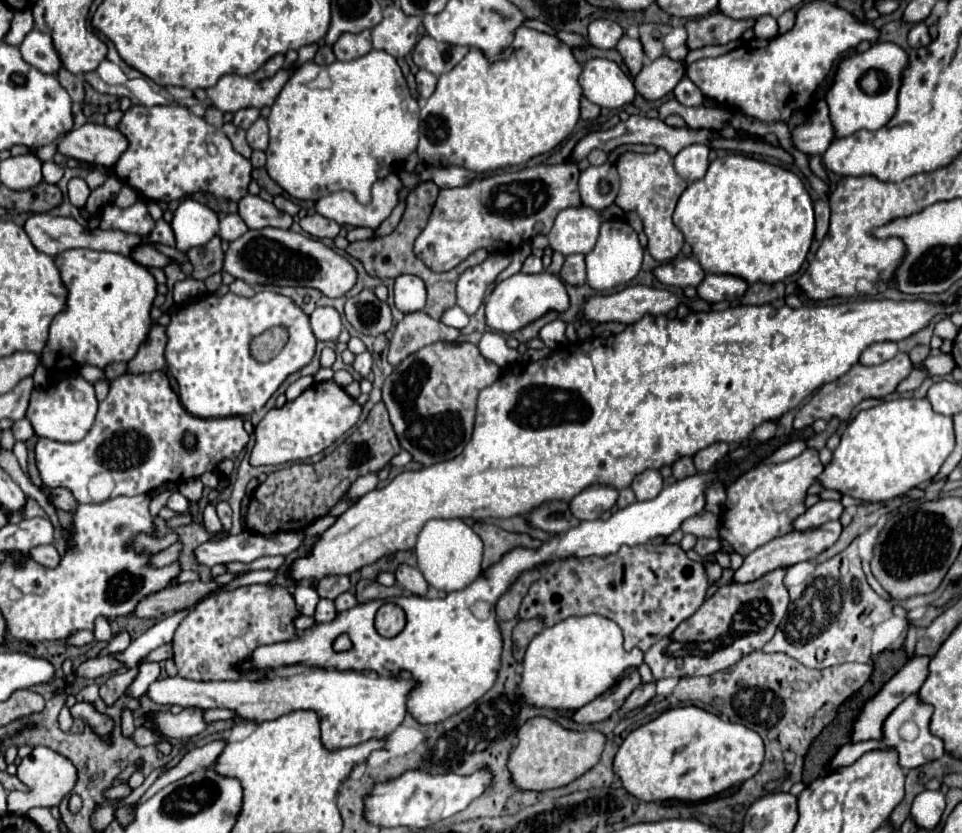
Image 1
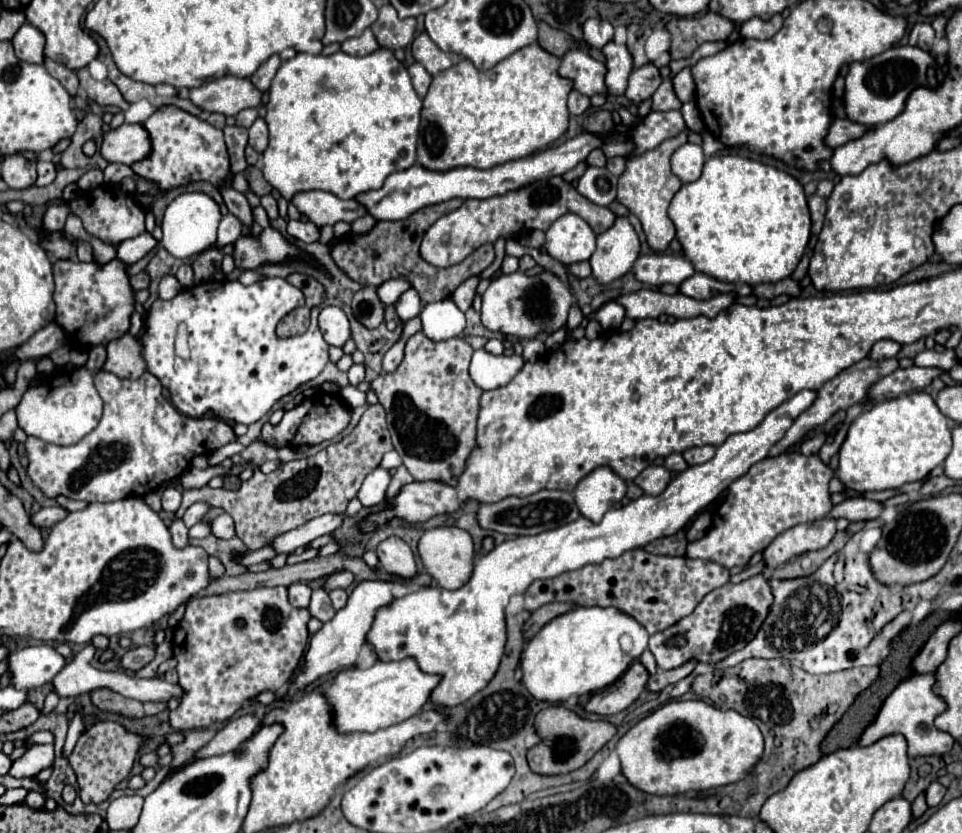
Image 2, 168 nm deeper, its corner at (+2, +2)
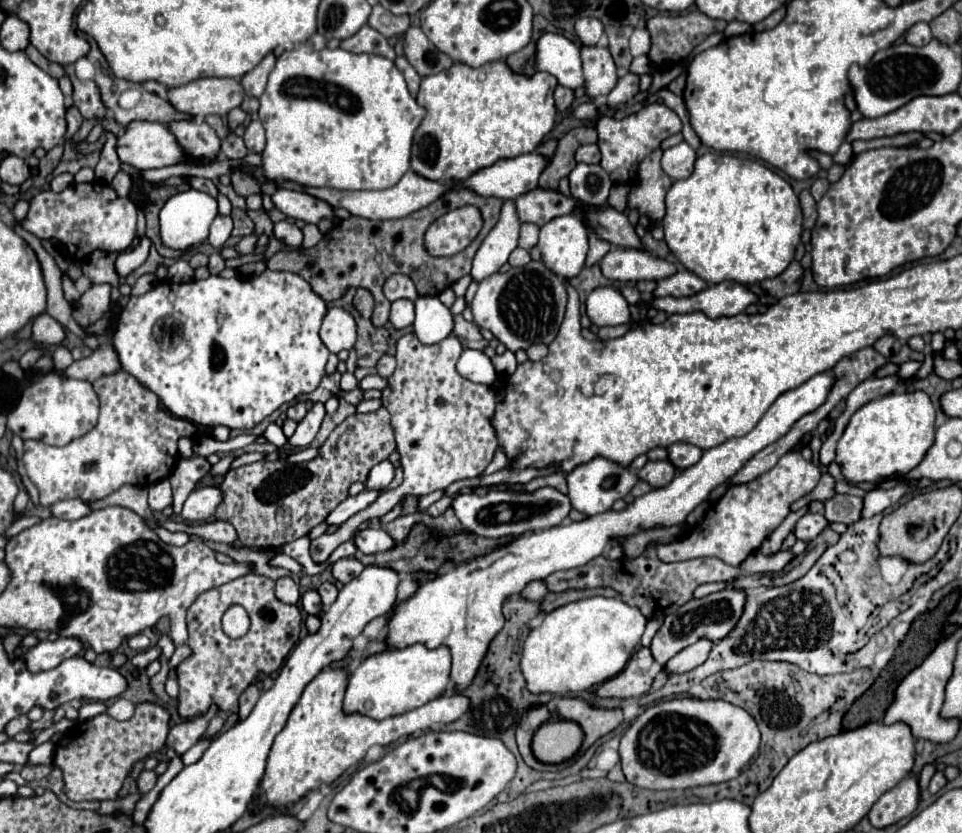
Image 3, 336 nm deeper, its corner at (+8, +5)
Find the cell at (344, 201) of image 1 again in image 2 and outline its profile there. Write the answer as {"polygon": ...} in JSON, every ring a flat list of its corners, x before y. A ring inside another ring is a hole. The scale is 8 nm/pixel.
{"polygon":[[322,190,298,192,294,194,292,204,300,210,300,214,304,214,316,226,324,224,334,226,336,222,350,224,366,214,366,208,360,206,356,200,340,200,338,196]]}

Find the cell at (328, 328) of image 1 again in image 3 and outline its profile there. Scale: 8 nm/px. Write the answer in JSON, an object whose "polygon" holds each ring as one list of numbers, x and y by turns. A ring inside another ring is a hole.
{"polygon":[[330,307,320,327,320,339,330,349,330,353,352,349,356,343,356,323,352,315,340,307]]}

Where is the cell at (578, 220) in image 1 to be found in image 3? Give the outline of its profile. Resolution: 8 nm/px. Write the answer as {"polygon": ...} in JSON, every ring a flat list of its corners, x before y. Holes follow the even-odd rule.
{"polygon":[[562,215,548,221,540,229,538,249,542,261,560,277,574,277,580,273,588,253,588,233,578,215]]}

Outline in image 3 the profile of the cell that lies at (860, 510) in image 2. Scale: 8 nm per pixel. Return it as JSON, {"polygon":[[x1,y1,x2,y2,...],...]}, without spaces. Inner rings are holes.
{"polygon":[[898,485,894,489,876,489,876,491,868,491,868,495,864,497,864,507,862,507,862,519,874,517,878,513,882,513,884,509,888,509,890,505,894,505,906,491,906,485]]}

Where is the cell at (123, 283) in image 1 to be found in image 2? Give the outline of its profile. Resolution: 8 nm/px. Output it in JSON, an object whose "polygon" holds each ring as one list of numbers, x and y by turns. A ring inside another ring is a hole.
{"polygon":[[58,260,54,262,54,302,56,324,84,346,106,346,110,340,128,332,130,314,134,312,134,290,126,276,126,264,112,260,106,266,94,262]]}

